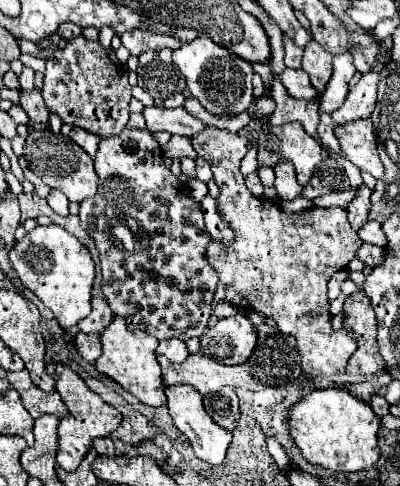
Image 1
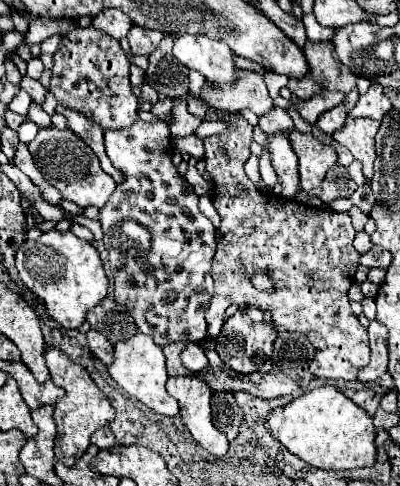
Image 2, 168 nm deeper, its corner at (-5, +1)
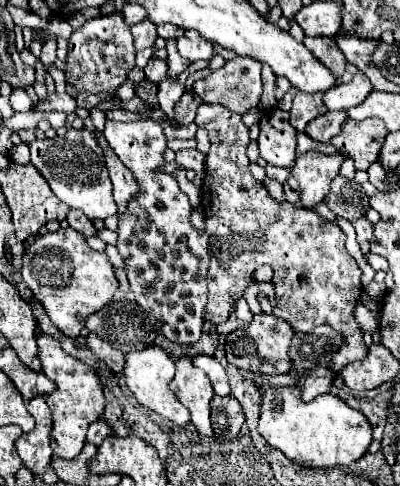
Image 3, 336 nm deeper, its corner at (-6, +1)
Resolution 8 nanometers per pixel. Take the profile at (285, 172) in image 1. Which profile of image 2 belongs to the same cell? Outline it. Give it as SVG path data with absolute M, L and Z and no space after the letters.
M274 134L270 136L268 142L270 156L272 156L272 166L278 174L278 182L282 184L282 196L284 198L294 198L296 192L300 190L298 184L298 158L284 134Z

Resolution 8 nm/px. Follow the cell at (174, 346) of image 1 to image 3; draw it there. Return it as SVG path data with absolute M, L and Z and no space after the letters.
M195 356L193 358L193 364L197 368L201 368L209 376L209 380L211 380L217 396L231 396L229 376L227 376L225 368L213 356Z

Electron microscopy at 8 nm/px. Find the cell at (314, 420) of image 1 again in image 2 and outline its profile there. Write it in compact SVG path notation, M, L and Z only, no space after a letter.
M320 386L304 392L296 400L272 410L266 416L266 428L282 446L310 466L324 470L354 470L376 464L376 426L368 412L362 412L336 386Z

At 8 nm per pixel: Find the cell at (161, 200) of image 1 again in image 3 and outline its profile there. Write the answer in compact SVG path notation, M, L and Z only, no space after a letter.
M111 122L105 124L105 138L117 158L133 172L139 182L139 194L131 200L129 210L119 214L117 248L125 260L129 284L137 304L145 310L157 332L177 344L193 344L201 336L203 308L207 304L207 264L209 236L191 228L191 204L179 190L171 174L157 172L163 166L167 138L159 122Z

